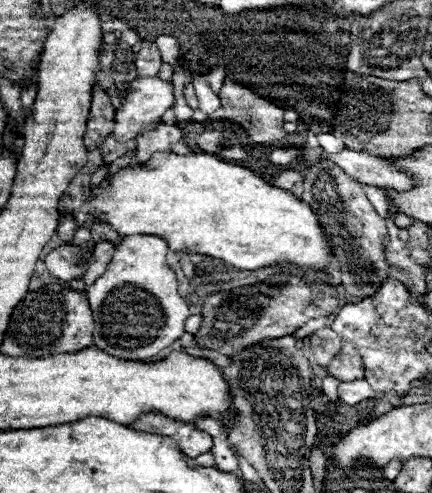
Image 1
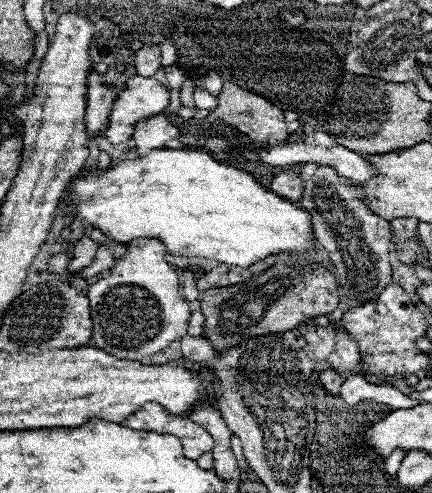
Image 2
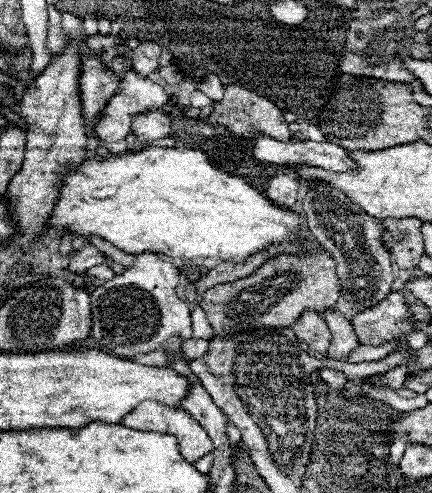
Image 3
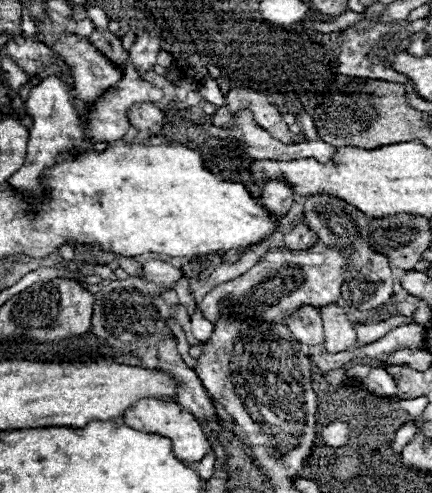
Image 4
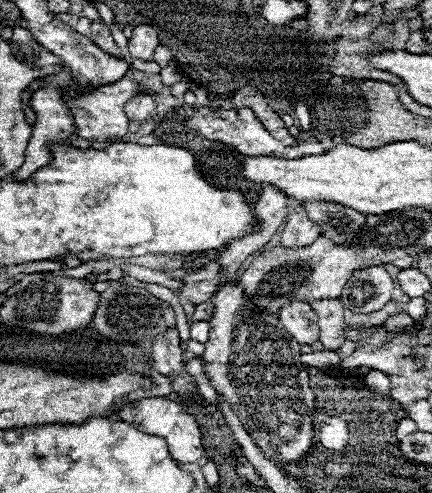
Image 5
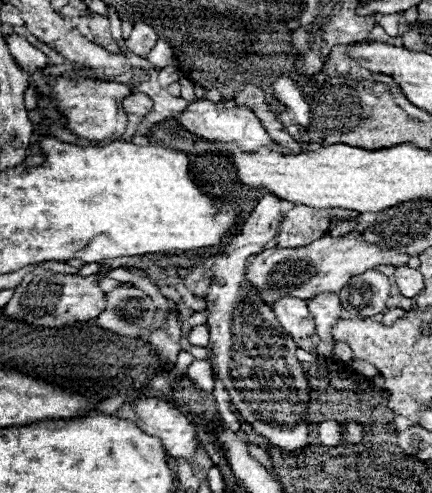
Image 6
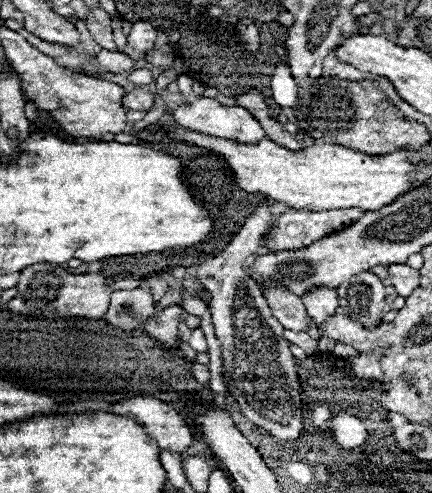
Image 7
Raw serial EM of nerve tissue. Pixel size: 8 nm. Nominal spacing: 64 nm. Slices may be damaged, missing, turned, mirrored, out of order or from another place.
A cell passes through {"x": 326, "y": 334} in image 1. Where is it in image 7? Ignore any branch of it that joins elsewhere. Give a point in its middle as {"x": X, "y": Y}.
{"x": 288, "y": 308}

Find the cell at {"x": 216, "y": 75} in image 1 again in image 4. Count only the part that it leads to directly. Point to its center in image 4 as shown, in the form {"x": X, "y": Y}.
{"x": 210, "y": 91}

